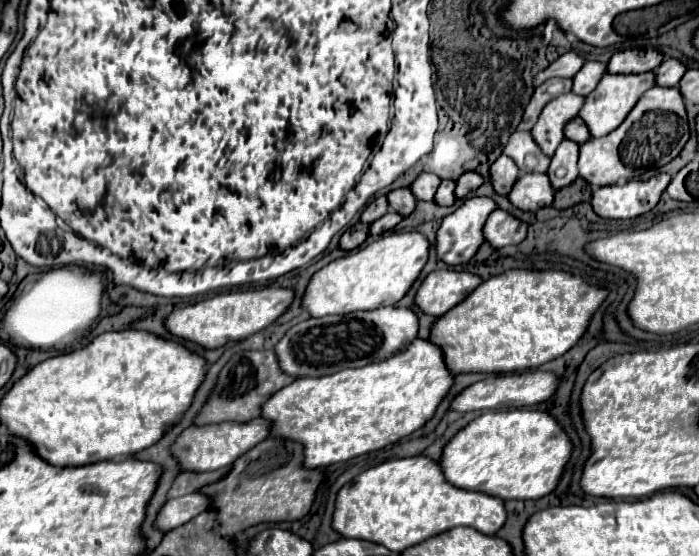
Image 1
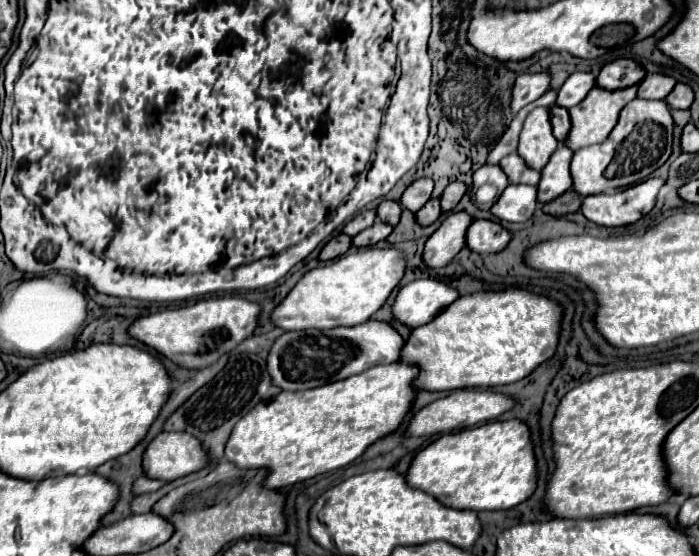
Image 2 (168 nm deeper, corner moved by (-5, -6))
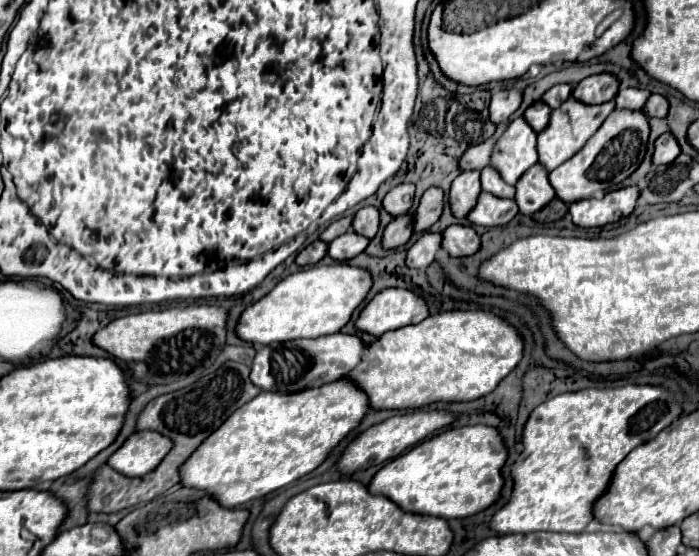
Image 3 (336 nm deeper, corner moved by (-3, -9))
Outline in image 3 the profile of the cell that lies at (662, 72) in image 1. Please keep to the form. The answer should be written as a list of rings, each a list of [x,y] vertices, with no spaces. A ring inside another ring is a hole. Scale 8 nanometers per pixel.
[[[622,88],[614,96],[614,104],[616,108],[622,108],[622,110],[642,110],[648,96],[650,92],[640,90],[640,88]]]

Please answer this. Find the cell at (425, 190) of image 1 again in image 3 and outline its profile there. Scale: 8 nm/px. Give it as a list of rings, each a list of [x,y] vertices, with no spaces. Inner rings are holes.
[[[398,184],[384,196],[382,208],[396,218],[408,212],[408,208],[412,206],[412,198],[414,198],[414,184]]]

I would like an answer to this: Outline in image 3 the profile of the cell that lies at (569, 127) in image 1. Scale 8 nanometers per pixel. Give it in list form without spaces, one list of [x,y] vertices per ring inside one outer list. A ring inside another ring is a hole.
[[[538,100],[530,108],[526,108],[524,116],[526,116],[526,122],[530,124],[530,128],[534,132],[538,132],[538,130],[544,130],[546,128],[548,118],[550,118],[550,108],[542,100]]]

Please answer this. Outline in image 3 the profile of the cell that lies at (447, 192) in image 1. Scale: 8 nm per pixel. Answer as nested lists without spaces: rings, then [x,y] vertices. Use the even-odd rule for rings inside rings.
[[[404,214],[394,218],[382,232],[382,248],[392,250],[406,244],[412,236],[412,216]]]

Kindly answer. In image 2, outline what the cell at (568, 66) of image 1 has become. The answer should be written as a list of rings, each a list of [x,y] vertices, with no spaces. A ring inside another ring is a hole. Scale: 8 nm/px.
[[[548,71],[518,75],[512,91],[512,111],[518,113],[524,105],[542,97],[542,93],[548,91],[550,81],[552,81],[552,75]]]

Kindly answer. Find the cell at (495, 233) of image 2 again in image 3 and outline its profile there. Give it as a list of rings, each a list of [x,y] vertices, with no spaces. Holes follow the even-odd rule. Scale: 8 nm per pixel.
[[[448,226],[442,230],[442,250],[448,252],[448,256],[470,256],[480,248],[480,236],[470,226]]]

